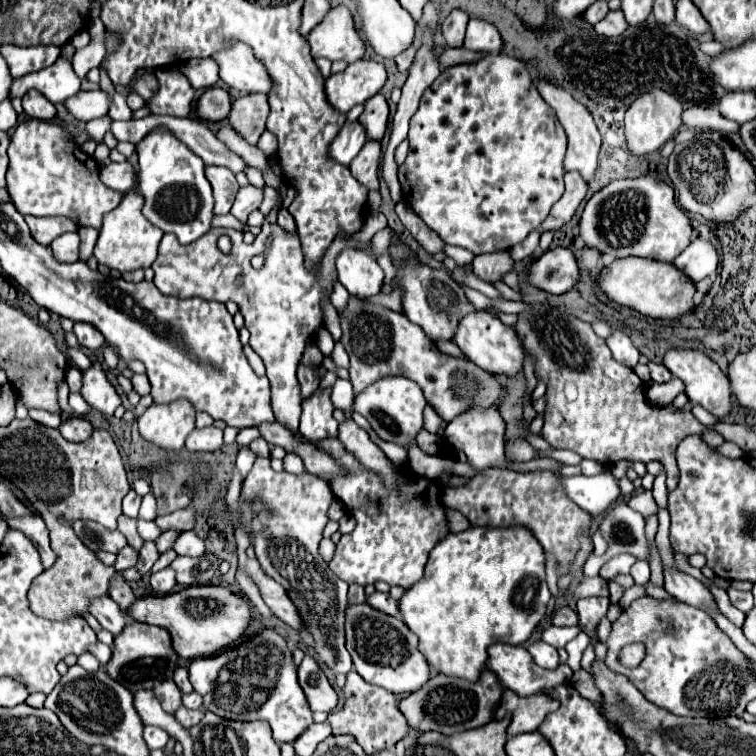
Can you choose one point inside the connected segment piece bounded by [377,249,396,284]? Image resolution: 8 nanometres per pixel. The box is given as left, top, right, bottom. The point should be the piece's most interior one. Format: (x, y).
(385, 262)

